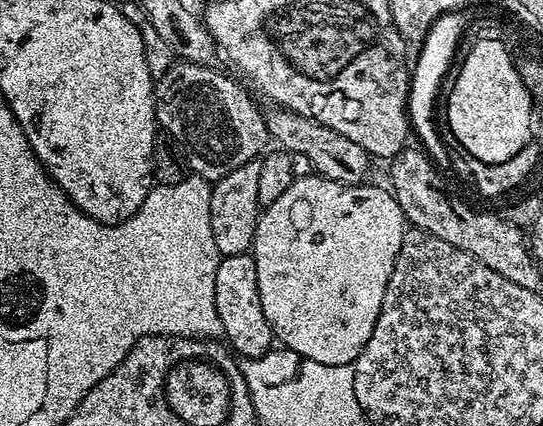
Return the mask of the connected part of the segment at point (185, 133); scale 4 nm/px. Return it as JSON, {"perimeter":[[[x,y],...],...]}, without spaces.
{"perimeter":[[[178,60],[168,68],[168,72],[160,75],[154,84],[155,123],[161,129],[163,126],[166,129],[163,131],[180,147],[185,165],[197,177],[205,178],[211,184],[228,176],[228,172],[236,172],[240,164],[255,161],[267,149],[266,142],[271,141],[266,127],[266,114],[258,111],[257,104],[250,99],[251,91],[237,77],[234,78],[221,74],[214,66],[201,66],[195,62]]]}

